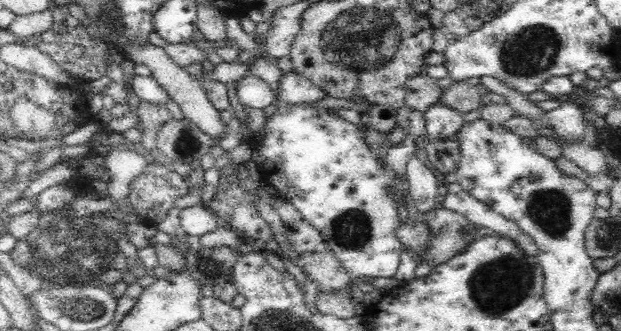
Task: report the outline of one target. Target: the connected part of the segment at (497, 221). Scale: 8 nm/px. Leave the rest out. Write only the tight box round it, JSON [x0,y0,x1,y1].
[444,182,538,257]

